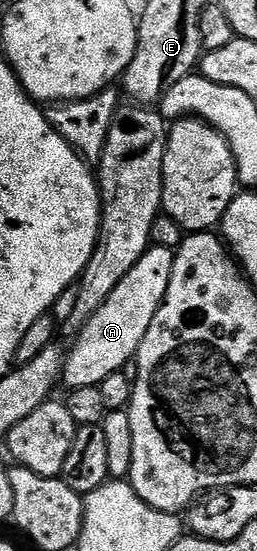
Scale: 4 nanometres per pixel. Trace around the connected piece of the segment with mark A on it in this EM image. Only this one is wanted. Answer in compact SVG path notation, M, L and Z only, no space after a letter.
M152 245L141 257L141 261L137 261L137 265L133 265L133 269L129 269L129 273L125 273L125 277L121 277L121 285L117 285L117 289L113 289L113 293L109 293L109 297L105 301L105 305L101 305L101 309L97 309L97 313L93 313L93 317L89 317L89 321L81 329L81 333L76 335L70 344L67 360L63 362L63 374L61 376L64 384L68 388L76 387L98 387L101 381L105 381L105 377L109 377L114 371L122 371L128 365L127 362L134 360L139 354L139 346L145 337L145 333L149 333L149 325L153 325L153 317L157 313L159 306L163 304L165 293L169 289L169 277L173 277L173 261L175 260L175 252L169 247L159 247Z

